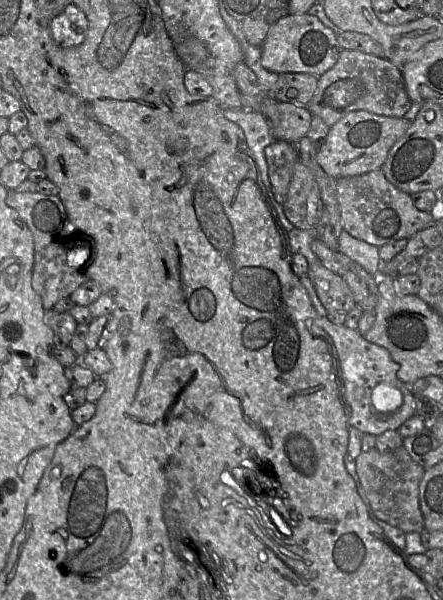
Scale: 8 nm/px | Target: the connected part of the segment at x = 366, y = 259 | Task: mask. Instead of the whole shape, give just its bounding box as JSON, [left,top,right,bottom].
[338,229,380,276]

